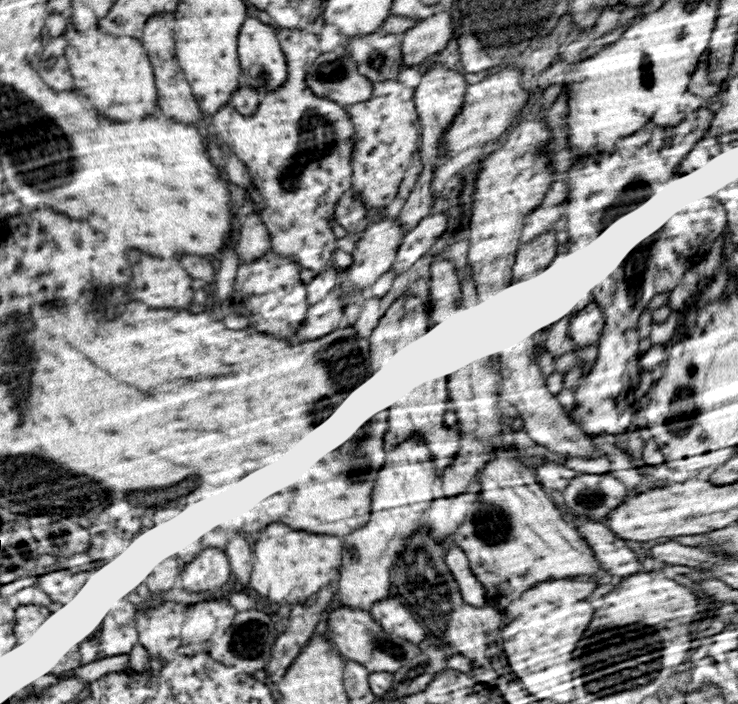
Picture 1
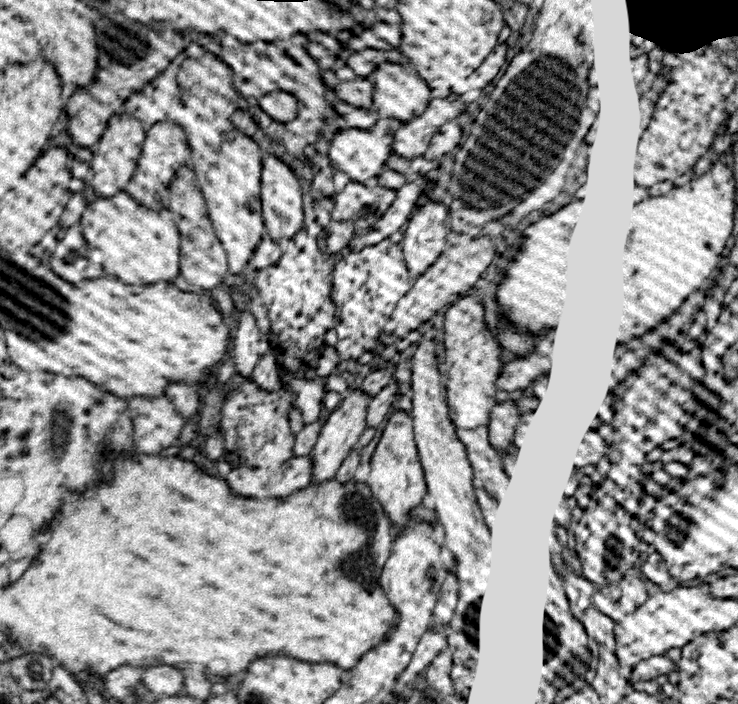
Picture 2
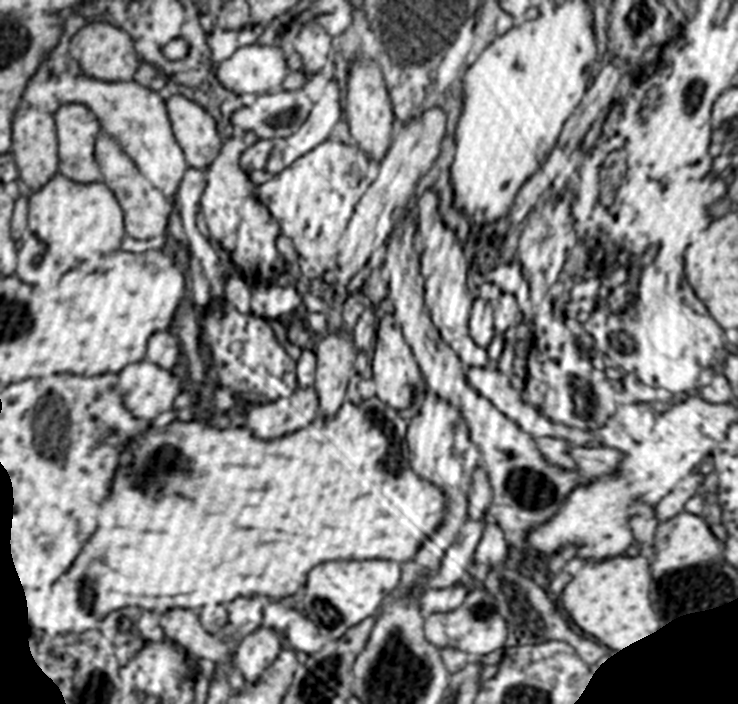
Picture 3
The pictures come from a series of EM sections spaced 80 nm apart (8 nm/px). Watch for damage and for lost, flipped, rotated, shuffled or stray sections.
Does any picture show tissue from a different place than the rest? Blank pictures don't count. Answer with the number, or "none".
none

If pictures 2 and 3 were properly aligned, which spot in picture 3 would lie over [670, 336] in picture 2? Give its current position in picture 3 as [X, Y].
[552, 163]

